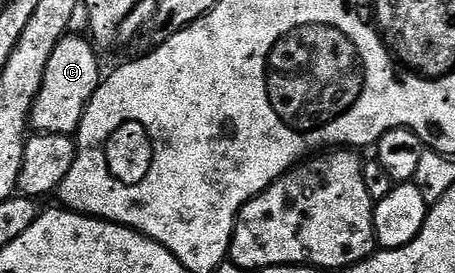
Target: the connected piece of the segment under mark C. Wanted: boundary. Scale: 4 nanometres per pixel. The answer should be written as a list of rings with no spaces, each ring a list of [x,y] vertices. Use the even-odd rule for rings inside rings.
[[[66,35],[58,41],[55,51],[51,51],[51,59],[47,59],[47,71],[43,75],[39,95],[35,95],[35,103],[29,112],[29,125],[32,128],[35,127],[34,130],[37,133],[76,134],[78,127],[81,126],[83,115],[87,111],[87,103],[91,103],[97,86],[103,80],[103,72],[101,73],[101,65],[97,62],[96,52],[98,53],[98,50],[95,48],[94,42],[81,35]]]

